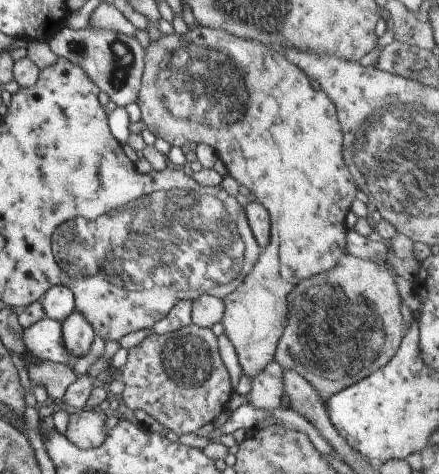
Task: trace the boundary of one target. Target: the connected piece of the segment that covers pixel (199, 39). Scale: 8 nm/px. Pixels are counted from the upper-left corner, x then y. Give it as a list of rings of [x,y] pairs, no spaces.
[[[196,25],[195,28],[189,29],[185,35],[162,34],[156,42],[151,42],[149,47],[144,50],[144,71],[142,74],[142,85],[138,91],[136,104],[140,108],[142,120],[149,132],[156,138],[162,138],[167,141],[171,147],[180,147],[184,149],[190,142],[202,142],[213,148],[216,156],[223,162],[227,174],[234,178],[239,185],[243,184],[249,192],[253,193],[255,200],[261,203],[261,206],[268,212],[270,218],[270,235],[267,246],[260,251],[251,272],[242,280],[242,283],[222,301],[224,306],[223,318],[221,324],[225,336],[230,340],[237,353],[241,373],[253,377],[264,369],[269,362],[274,360],[274,352],[288,322],[288,306],[286,296],[294,289],[299,281],[304,281],[320,272],[332,269],[336,262],[346,252],[345,235],[347,228],[344,225],[344,218],[349,211],[351,202],[355,199],[355,192],[358,188],[355,182],[351,180],[351,174],[345,170],[345,164],[341,162],[341,128],[335,116],[335,105],[332,100],[320,89],[313,90],[309,77],[293,63],[290,63],[277,48],[266,47],[257,41],[248,41],[227,34],[225,31],[216,31]]]

